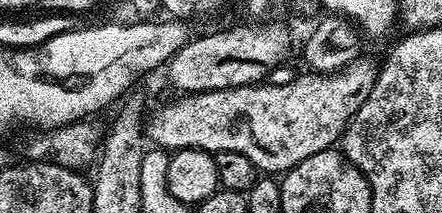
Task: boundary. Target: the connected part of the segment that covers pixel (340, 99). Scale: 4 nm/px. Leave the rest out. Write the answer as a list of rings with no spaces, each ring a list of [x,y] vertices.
[[[357,60],[334,76],[325,74],[297,74],[286,85],[270,82],[248,84],[242,88],[224,88],[214,92],[181,94],[162,108],[155,107],[147,120],[147,136],[156,147],[166,150],[178,148],[201,148],[204,152],[219,153],[235,150],[235,154],[247,154],[258,170],[265,174],[284,174],[294,168],[303,158],[319,154],[325,148],[334,147],[345,135],[345,128],[354,114],[367,102],[377,81],[378,69],[365,60]]]

